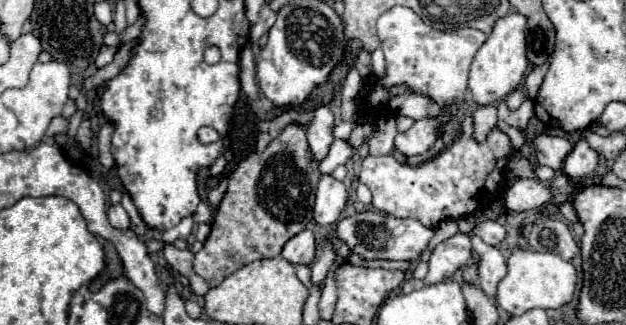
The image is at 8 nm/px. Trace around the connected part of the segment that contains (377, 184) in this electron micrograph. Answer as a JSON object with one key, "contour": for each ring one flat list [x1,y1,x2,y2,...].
{"contour":[[466,116,460,138,436,158,420,166,410,166,406,162,398,162,392,154,366,156,358,182,370,188,372,206,376,210,390,214,392,218,414,218,428,228,436,228,440,220,458,220,478,212,488,202,488,196,494,194,504,182,504,170,508,162,520,158,522,152,512,148,510,138,500,128,492,128,486,140,478,142,474,138,472,116]]}

